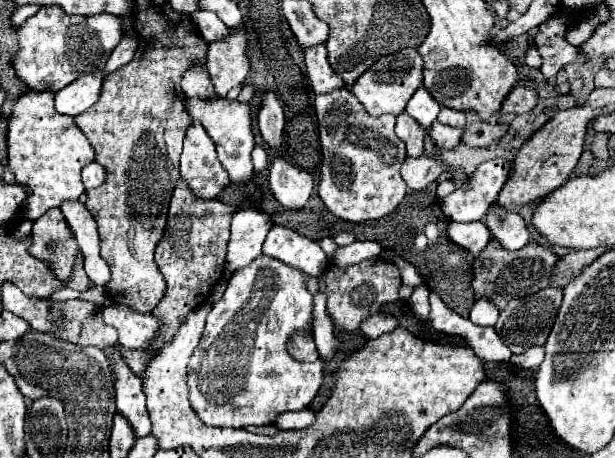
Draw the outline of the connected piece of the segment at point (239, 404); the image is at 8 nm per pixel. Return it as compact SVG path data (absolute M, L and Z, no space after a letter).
M259 255L251 265L235 271L223 297L207 315L205 331L187 367L189 401L201 421L213 427L241 429L247 425L269 425L277 413L309 407L323 383L323 363L299 363L289 355L287 345L297 329L311 329L311 319L313 295L307 291L307 273L265 255Z

